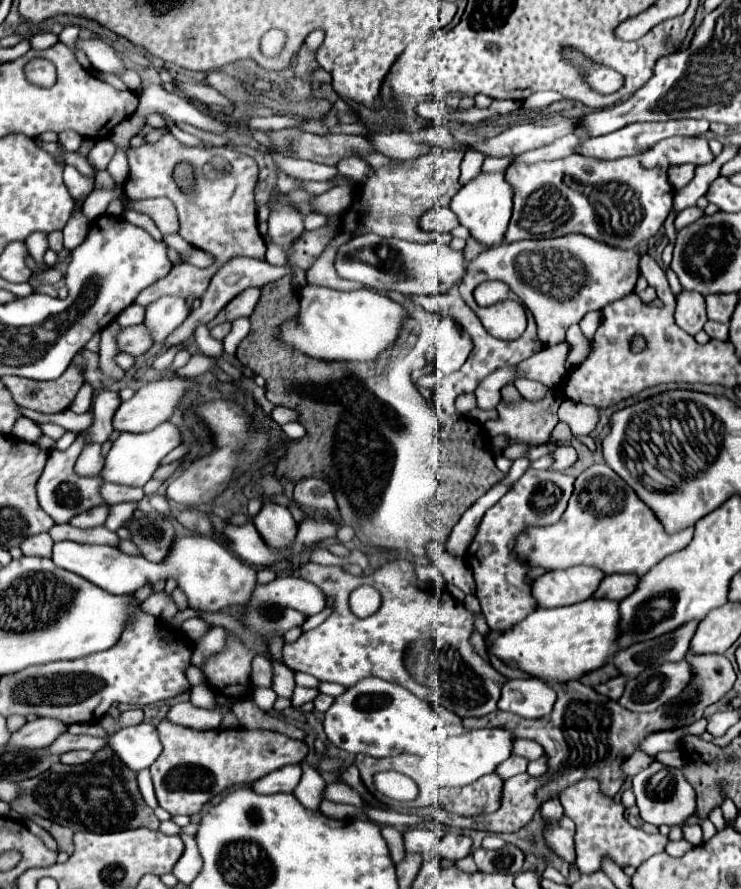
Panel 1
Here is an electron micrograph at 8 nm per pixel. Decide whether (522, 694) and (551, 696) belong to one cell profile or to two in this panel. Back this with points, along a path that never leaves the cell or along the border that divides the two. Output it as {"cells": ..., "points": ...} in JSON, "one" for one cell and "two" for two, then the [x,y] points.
{"cells":"one","points":[[536,696]]}

